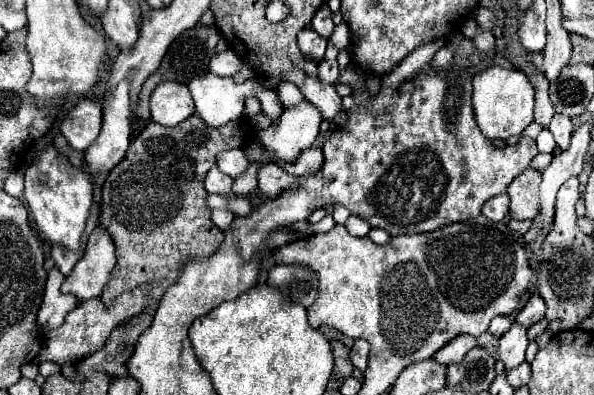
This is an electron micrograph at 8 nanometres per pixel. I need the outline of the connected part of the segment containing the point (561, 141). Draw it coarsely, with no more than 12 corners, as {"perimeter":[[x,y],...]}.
{"perimeter":[[556,114],[548,130],[566,148],[574,132],[572,118]]}

